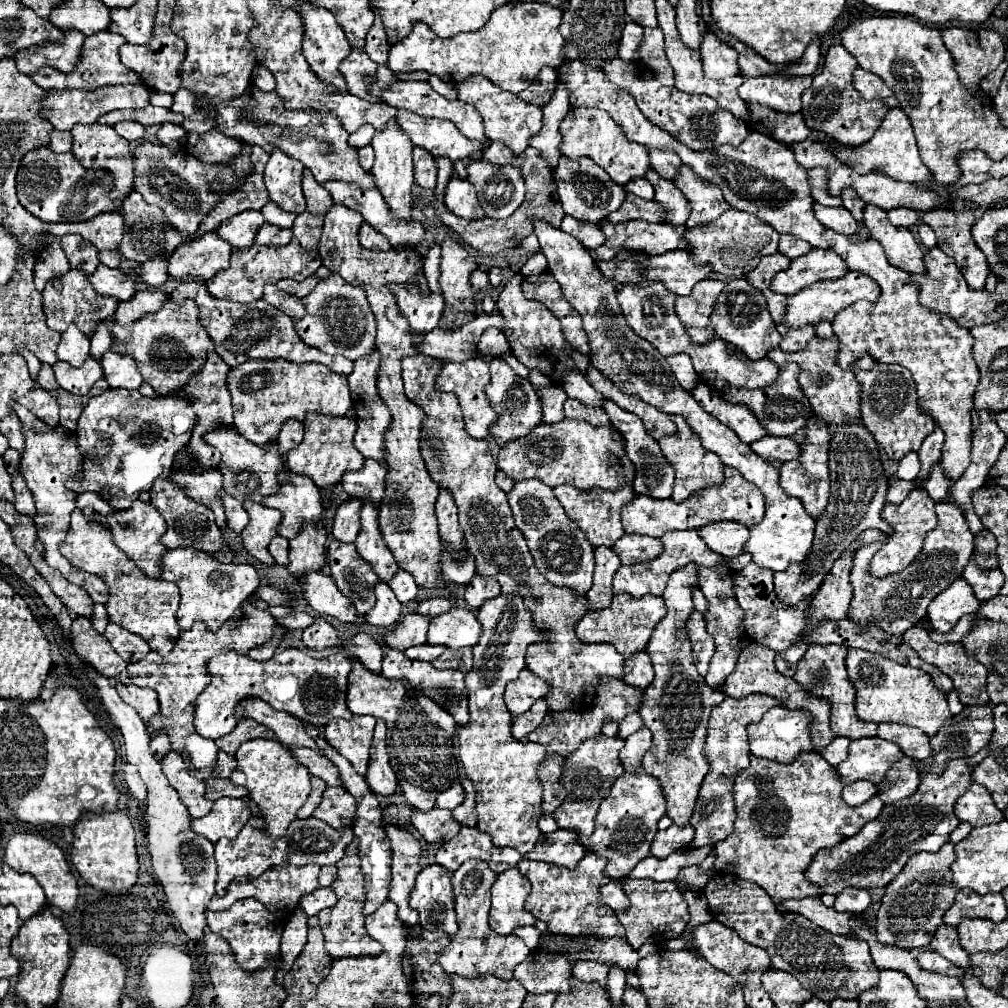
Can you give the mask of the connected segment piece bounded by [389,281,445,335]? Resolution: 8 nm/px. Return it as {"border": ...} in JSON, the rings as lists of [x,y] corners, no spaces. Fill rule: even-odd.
{"border":[[[413,281],[393,283],[389,285],[389,289],[397,301],[401,315],[409,319],[409,327],[413,327],[413,333],[427,335],[439,325],[441,311],[445,307],[441,295],[423,293]]]}

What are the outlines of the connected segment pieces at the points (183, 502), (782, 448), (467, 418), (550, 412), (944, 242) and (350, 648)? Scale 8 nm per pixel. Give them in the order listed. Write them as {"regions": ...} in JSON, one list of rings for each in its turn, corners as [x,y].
{"regions":[[[[159,479],[153,483],[149,491],[149,501],[151,505],[161,513],[161,517],[167,521],[167,531],[161,535],[161,543],[167,549],[177,549],[177,547],[195,547],[201,551],[227,551],[229,547],[223,541],[223,535],[215,523],[213,511],[209,511],[203,503],[193,503],[191,499],[185,499],[185,493],[181,487],[173,487],[167,479]]],[[[767,435],[759,441],[753,441],[751,451],[763,459],[775,459],[775,461],[785,463],[799,455],[799,443],[791,441],[789,437],[769,437]]],[[[469,359],[465,363],[447,363],[447,365],[443,365],[441,373],[437,375],[435,389],[437,391],[453,391],[457,395],[459,405],[463,409],[465,431],[473,439],[485,439],[485,437],[489,437],[489,427],[497,421],[497,415],[491,409],[489,399],[485,395],[485,385],[487,383],[489,383],[489,363],[485,363],[483,359]]],[[[557,385],[543,387],[539,389],[539,397],[541,397],[541,409],[543,409],[545,423],[557,423],[561,417],[565,417],[563,403],[567,401],[567,393],[561,387]]],[[[931,209],[931,211],[923,213],[921,221],[927,223],[931,229],[935,229],[937,246],[941,251],[955,259],[956,265],[963,273],[965,281],[969,283],[969,287],[983,289],[985,287],[985,279],[989,275],[989,263],[987,263],[983,251],[975,245],[975,241],[971,237],[971,225],[975,223],[975,213],[973,211],[953,213],[953,211],[947,211],[947,209]]],[[[357,633],[349,641],[343,643],[347,655],[359,663],[363,663],[365,669],[379,673],[381,671],[381,657],[383,657],[383,647],[369,635]]]]}

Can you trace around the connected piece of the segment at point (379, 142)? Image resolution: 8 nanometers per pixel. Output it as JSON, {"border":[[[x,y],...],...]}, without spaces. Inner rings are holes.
{"border":[[[389,123],[389,127],[385,127],[385,131],[377,131],[373,137],[373,149],[375,149],[375,165],[371,169],[373,179],[377,189],[381,191],[387,207],[391,209],[391,215],[395,219],[403,219],[409,221],[413,217],[413,145],[409,143],[409,137],[405,135],[405,131],[401,131],[399,127],[393,127],[393,123]]]}

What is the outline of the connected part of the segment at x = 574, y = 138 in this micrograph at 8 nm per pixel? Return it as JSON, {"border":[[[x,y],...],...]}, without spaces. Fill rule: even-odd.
{"border":[[[573,107],[567,117],[561,121],[561,155],[567,159],[581,159],[581,157],[591,157],[605,173],[613,179],[617,185],[625,185],[629,179],[643,177],[645,171],[649,169],[649,155],[647,147],[629,143],[625,135],[621,135],[621,127],[613,123],[607,111],[601,109],[591,109],[591,107]]]}

